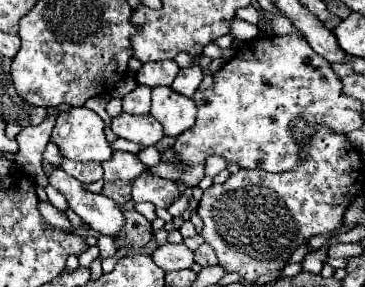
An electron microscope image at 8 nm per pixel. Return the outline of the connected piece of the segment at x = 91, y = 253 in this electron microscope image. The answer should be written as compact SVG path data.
M97 245L95 246L88 246L87 249L83 251L83 253L79 256L79 263L81 266L84 266L86 268L89 268L91 263L99 258L100 256L100 251Z

